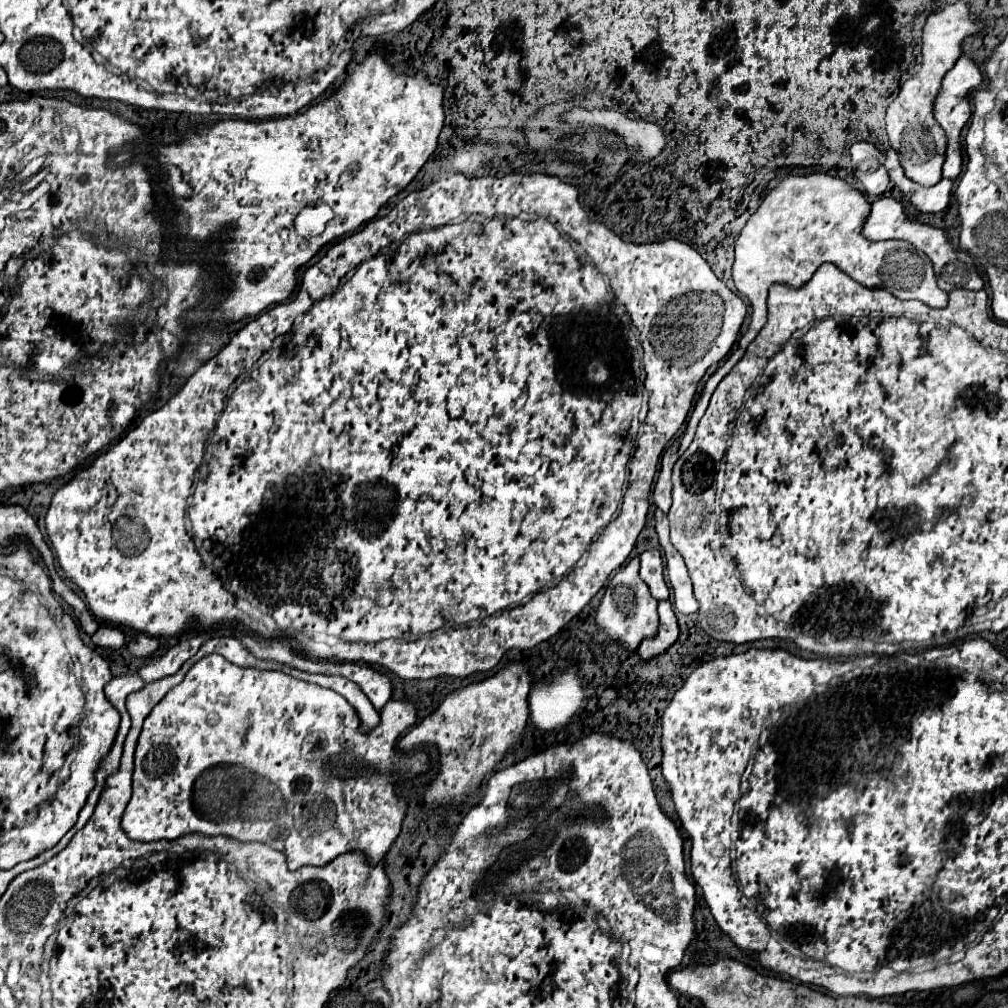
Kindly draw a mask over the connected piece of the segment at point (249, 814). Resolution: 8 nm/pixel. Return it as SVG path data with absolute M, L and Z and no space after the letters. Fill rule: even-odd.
M207 655L197 661L185 679L147 715L135 751L133 797L121 819L121 829L127 837L133 841L175 841L189 833L207 837L227 835L241 843L255 841L279 849L287 857L289 871L297 871L303 865L323 867L351 851L363 853L367 863L375 867L395 843L407 815L409 799L397 793L395 787L431 771L429 753L419 751L419 757L401 757L401 753L395 753L403 731L417 721L417 707L411 701L391 699L379 711L381 723L371 731L361 731L355 709L335 691L297 681L283 671L237 667L217 657ZM279 715L295 715L299 723L315 727L315 735L307 733L305 739L295 743L291 727L275 725ZM237 755L243 757L245 767L239 765ZM223 803L231 811L223 811Z

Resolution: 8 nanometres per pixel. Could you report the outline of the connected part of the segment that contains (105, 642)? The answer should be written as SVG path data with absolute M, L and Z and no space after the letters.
M101 625L93 635L91 635L93 643L99 647L107 647L107 649L121 649L123 647L123 633L113 627L113 625Z

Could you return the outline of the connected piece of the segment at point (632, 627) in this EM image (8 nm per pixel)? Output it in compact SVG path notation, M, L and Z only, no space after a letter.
M633 557L609 581L601 605L595 613L595 625L599 631L607 633L609 641L623 645L623 649L629 653L637 651L643 639L653 639L657 635L657 601L651 597L647 583L643 583L639 577L639 557Z

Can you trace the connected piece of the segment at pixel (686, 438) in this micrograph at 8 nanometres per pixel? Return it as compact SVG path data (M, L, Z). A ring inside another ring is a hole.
M813 173L813 175L791 175L777 183L775 189L767 193L759 209L749 217L739 237L735 239L735 263L733 263L733 281L741 295L745 295L753 307L751 327L739 339L739 345L724 364L707 380L701 393L701 399L693 404L687 429L677 437L661 459L661 471L653 489L653 501L661 511L671 507L671 471L675 461L685 453L689 443L695 437L697 426L703 417L710 398L720 381L743 357L747 345L757 337L761 327L767 321L767 291L773 283L791 285L795 289L809 283L813 273L823 263L837 265L857 283L869 289L887 289L897 299L917 299L931 307L947 307L949 295L939 289L937 279L927 279L933 273L931 259L905 241L869 241L863 237L863 225L871 211L871 203L863 193L853 189L843 179Z

